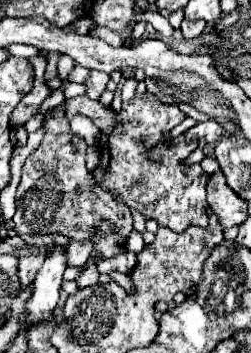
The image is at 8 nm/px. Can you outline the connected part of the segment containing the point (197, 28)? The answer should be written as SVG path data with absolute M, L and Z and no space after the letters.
M184 20L182 22L182 34L184 34L184 38L194 38L194 36L202 34L204 28L206 28L206 22L202 22L202 20L196 20L196 22Z

